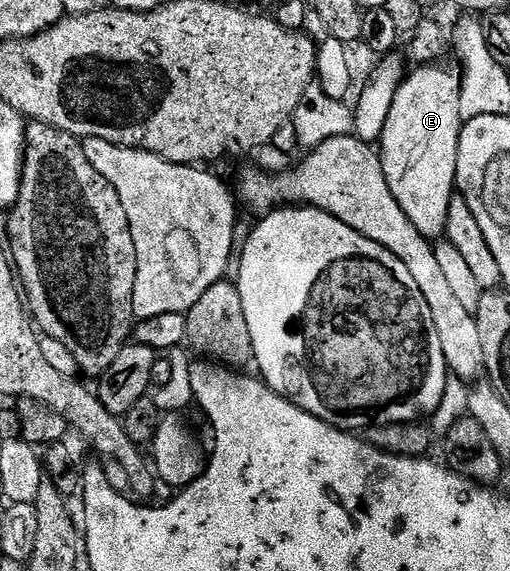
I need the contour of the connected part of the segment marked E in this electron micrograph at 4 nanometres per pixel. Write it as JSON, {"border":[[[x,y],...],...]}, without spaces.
{"border":[[[446,65],[419,66],[411,69],[411,74],[409,71],[403,77],[396,92],[396,100],[392,100],[392,109],[388,111],[388,124],[384,124],[384,132],[380,139],[384,176],[388,180],[392,196],[396,198],[396,204],[400,204],[404,216],[412,220],[416,232],[431,240],[441,239],[445,235],[448,204],[456,196],[458,141],[464,121],[460,116],[462,71],[453,65],[452,67]]]}

